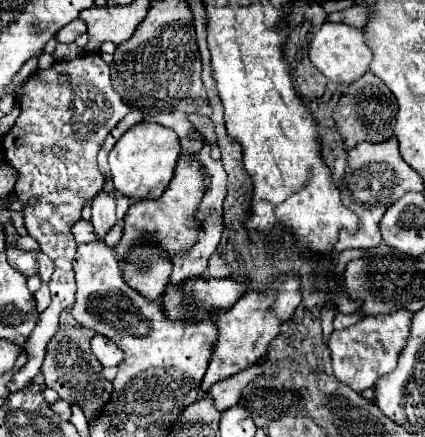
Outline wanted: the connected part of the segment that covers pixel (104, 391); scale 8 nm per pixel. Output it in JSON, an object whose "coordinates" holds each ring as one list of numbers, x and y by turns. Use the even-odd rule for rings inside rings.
{"coordinates":[[67,326,63,330,57,330,55,336,51,338,51,342,47,344,45,362,41,366,41,372,45,376,45,386,57,390,61,400,79,406,83,410,83,414,87,416,87,420,91,420,95,414,99,414,99,410,103,410,103,402,109,402,109,398,111,398,111,382,107,382,107,384,101,382,103,366,95,358,95,354,91,354,93,336,95,336,95,332,91,328,83,328,83,326]]}

